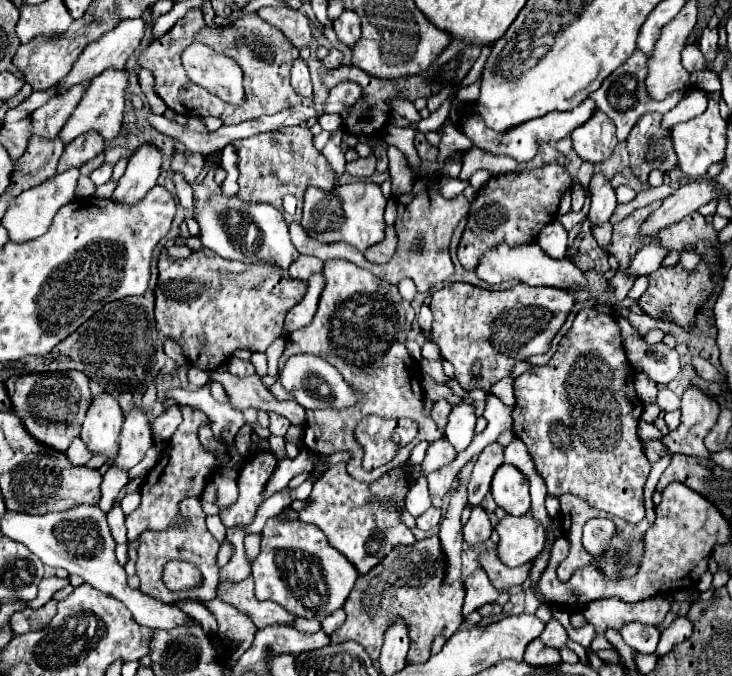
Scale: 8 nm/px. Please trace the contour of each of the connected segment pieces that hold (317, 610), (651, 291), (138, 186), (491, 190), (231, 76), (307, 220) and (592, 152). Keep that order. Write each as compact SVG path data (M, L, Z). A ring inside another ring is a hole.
M270 518L262 530L262 550L256 562L252 564L252 578L256 584L258 600L272 600L302 618L324 620L328 614L344 606L350 590L354 588L358 572L340 552L336 552L336 548L328 544L324 532L320 532L320 528L316 528L314 524Z
M678 262L670 268L658 268L648 278L648 290L638 298L638 306L654 320L660 320L668 314L676 326L680 326L682 330L692 330L694 324L696 324L696 314L702 308L702 304L708 300L712 290L714 290L712 264L700 262L692 272L688 272Z
M144 144L136 150L136 154L130 158L126 174L120 178L112 200L124 206L132 206L140 202L152 186L156 186L156 180L160 176L160 164L162 164L162 154L150 146Z
M546 164L542 168L510 172L502 176L492 176L470 202L468 222L464 234L458 244L458 260L466 270L474 270L480 256L500 244L506 242L510 246L532 244L540 230L552 222L558 214L558 204L562 194L570 188L572 178L568 170L560 164Z
M192 44L182 54L188 78L230 104L244 102L243 72L232 58L204 46Z
M372 182L366 186L356 186L356 184L334 186L330 192L324 192L322 188L308 188L308 192L304 194L300 226L322 244L346 242L364 252L366 248L384 240L384 230L386 230L384 206L386 198L382 196L380 186Z
M596 110L586 124L570 134L570 140L572 148L584 162L598 164L608 160L616 148L616 126L604 116L604 112Z

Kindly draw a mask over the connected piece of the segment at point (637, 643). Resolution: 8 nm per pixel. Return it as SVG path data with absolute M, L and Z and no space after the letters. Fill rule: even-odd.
M640 622L624 624L624 628L620 628L620 634L632 650L642 652L642 654L654 654L658 640L660 640L658 628L646 626L646 624L640 624Z

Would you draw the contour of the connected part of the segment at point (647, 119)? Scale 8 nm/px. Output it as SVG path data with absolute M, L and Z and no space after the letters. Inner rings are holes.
M644 114L636 128L632 128L626 144L630 154L630 170L642 182L656 166L676 166L676 154L672 152L670 130L660 126L662 114Z

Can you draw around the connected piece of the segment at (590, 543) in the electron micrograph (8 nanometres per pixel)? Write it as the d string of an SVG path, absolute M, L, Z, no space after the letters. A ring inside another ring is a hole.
M594 518L588 520L583 527L583 547L592 554L600 556L614 534L614 522L608 518Z

